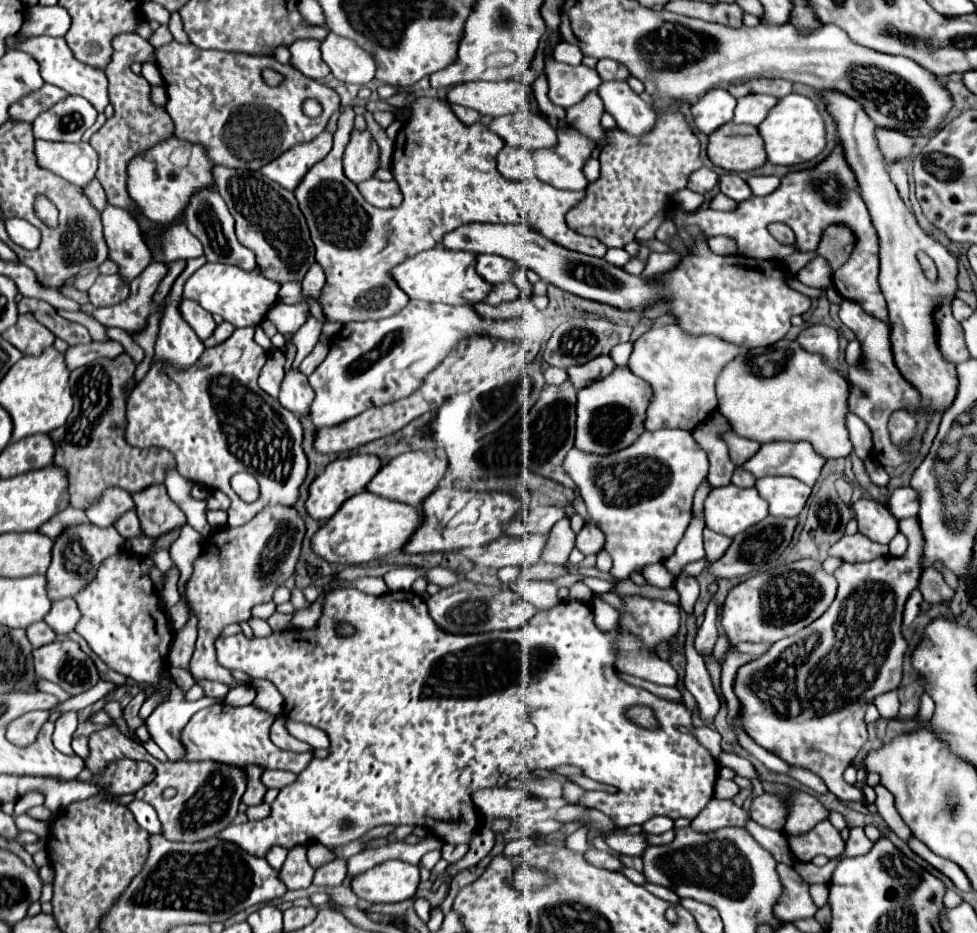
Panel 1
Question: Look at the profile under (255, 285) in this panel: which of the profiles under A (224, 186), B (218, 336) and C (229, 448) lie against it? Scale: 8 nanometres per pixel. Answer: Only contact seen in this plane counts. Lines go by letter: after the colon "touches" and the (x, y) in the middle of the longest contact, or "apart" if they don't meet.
A: touches (267, 276)
B: touches (230, 323)
C: touches (245, 326)

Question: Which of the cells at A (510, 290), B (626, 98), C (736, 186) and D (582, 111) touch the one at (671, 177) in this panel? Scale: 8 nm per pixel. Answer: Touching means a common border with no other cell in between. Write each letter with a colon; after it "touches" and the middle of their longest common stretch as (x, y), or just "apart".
A: apart
B: touches (638, 136)
C: apart
D: touches (606, 138)

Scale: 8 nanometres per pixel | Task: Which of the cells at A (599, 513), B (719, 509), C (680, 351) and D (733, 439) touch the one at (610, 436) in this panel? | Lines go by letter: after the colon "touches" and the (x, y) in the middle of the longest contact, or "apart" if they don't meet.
A: touches (609, 452)
B: apart
C: touches (651, 393)
D: apart

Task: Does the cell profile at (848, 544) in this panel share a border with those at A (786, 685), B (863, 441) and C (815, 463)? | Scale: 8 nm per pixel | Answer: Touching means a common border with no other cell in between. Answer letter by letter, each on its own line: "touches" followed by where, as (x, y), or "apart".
A: touches (867, 560)
B: apart
C: apart

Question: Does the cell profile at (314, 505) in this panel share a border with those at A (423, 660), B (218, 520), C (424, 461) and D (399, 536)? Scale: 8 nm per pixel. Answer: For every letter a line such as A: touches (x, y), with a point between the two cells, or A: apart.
A: apart
B: apart
C: touches (373, 476)
D: touches (342, 503)

